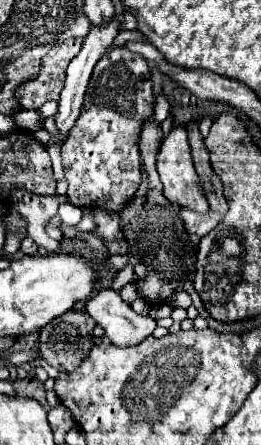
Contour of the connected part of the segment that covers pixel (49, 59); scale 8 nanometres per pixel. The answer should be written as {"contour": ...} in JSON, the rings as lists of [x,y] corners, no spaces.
{"contour":[[[71,38],[57,44],[43,56],[41,74],[17,88],[17,100],[23,109],[40,109],[47,101],[59,100],[65,68],[79,54],[81,44],[81,38]]]}

